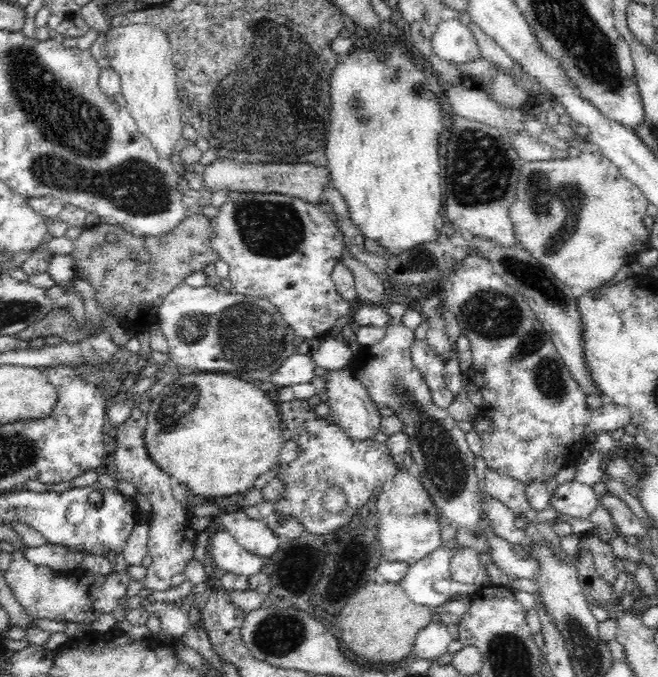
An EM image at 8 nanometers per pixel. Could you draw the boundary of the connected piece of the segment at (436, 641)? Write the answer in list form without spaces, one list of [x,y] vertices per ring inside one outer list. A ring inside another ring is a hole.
[[[432,621],[417,634],[412,653],[416,658],[432,660],[451,650],[453,643],[455,642],[450,636],[447,624],[442,621]]]

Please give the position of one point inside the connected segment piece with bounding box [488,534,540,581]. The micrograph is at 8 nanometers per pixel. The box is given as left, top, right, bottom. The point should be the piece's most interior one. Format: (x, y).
(501, 553)

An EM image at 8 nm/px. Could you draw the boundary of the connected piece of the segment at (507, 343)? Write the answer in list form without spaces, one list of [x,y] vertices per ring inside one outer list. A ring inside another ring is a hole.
[[[470,254],[465,256],[454,266],[454,272],[450,272],[450,276],[439,283],[440,292],[444,295],[445,304],[450,308],[454,314],[455,320],[459,325],[461,335],[466,336],[466,339],[470,342],[470,351],[473,355],[472,369],[476,371],[475,375],[470,376],[470,380],[478,387],[478,392],[481,392],[483,396],[483,407],[478,409],[477,412],[482,418],[492,418],[495,430],[490,434],[480,435],[482,439],[481,456],[486,461],[487,467],[490,469],[502,471],[504,475],[518,480],[522,485],[529,485],[529,482],[536,481],[545,484],[546,480],[550,477],[554,477],[555,474],[562,468],[562,466],[578,466],[578,458],[582,450],[591,445],[591,437],[598,432],[612,432],[618,428],[625,428],[631,424],[630,409],[619,404],[607,402],[606,406],[601,406],[597,409],[589,409],[586,404],[587,394],[581,389],[574,376],[570,375],[570,371],[565,368],[562,363],[562,358],[558,354],[558,350],[552,343],[552,340],[547,336],[544,331],[542,322],[538,321],[535,313],[528,305],[528,302],[518,292],[514,292],[508,283],[494,270],[490,261],[486,258],[478,256],[476,254]]]

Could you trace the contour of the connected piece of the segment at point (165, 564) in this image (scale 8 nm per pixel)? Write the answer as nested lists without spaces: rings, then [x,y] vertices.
[[[132,417],[126,418],[126,422],[117,427],[117,446],[113,450],[113,458],[117,468],[117,476],[128,482],[132,482],[137,488],[138,494],[152,502],[152,510],[147,521],[149,523],[149,537],[147,549],[153,558],[152,563],[147,568],[144,588],[150,590],[168,590],[174,586],[178,579],[182,578],[182,573],[186,564],[194,556],[194,542],[196,542],[196,531],[191,528],[187,511],[182,507],[184,502],[174,499],[172,487],[174,482],[166,471],[158,468],[154,461],[150,460],[150,455],[144,446],[144,425],[143,422],[136,421]]]

